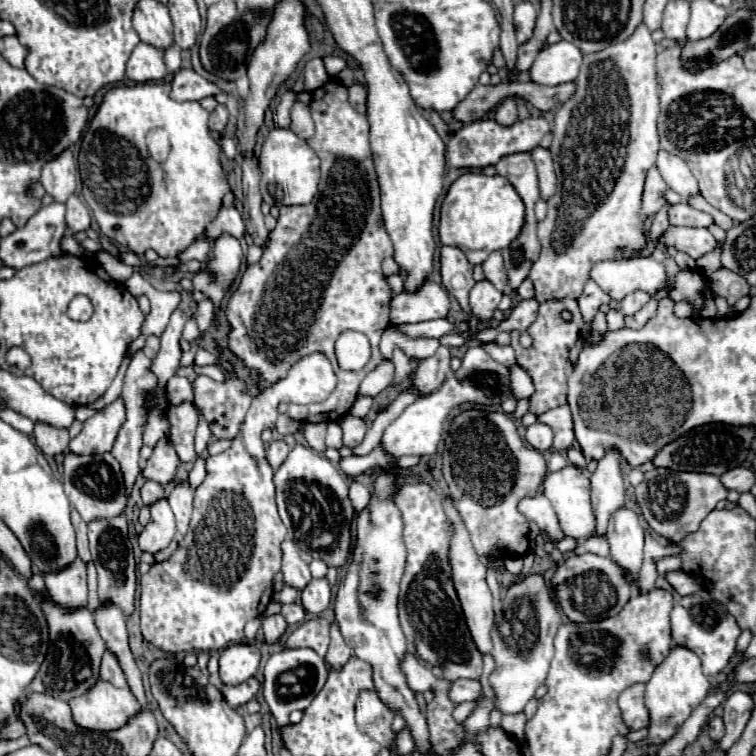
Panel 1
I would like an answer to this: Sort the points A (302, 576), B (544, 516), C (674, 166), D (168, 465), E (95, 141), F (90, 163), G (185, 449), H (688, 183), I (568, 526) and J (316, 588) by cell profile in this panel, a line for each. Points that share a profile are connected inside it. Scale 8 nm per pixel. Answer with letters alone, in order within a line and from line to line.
A
B
C H
D
E F
G
I
J

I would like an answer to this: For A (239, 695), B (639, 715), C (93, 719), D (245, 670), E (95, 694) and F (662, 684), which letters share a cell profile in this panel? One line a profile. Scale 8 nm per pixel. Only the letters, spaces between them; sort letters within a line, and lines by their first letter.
A
B
C E
D
F

